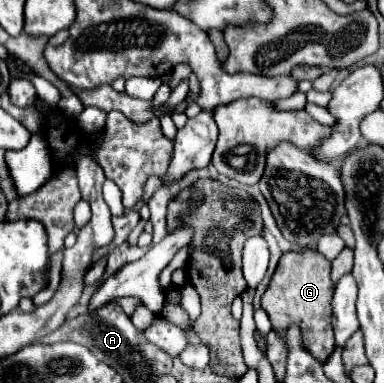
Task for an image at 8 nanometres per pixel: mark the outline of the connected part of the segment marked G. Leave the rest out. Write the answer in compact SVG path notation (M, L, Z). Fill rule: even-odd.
M304 249L298 253L290 251L280 257L270 285L262 295L262 309L268 313L272 329L284 337L284 329L288 325L300 325L304 345L318 361L326 361L334 347L334 333L330 323L332 287L334 283L330 281L330 261L324 259L318 249Z

